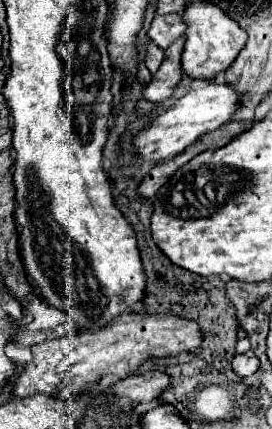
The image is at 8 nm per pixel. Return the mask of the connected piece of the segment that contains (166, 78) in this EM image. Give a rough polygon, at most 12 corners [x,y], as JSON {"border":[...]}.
{"border":[[185,39],[169,49],[159,71],[145,89],[145,99],[171,97],[181,81]]}

